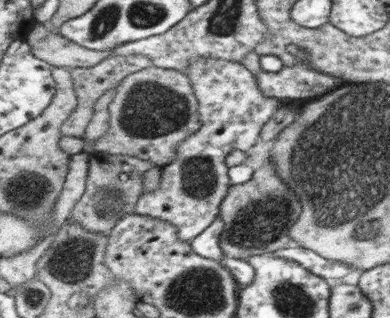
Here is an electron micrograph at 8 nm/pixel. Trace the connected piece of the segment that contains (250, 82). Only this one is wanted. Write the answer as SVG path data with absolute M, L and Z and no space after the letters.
M200 60L190 66L186 76L198 100L198 120L202 120L202 128L178 146L176 160L162 168L154 192L142 192L136 200L134 214L172 224L180 240L192 244L192 240L220 216L220 202L226 200L230 178L226 178L224 158L234 154L234 150L248 152L254 146L254 138L262 134L266 122L274 118L282 104L266 96L252 72L236 62Z

